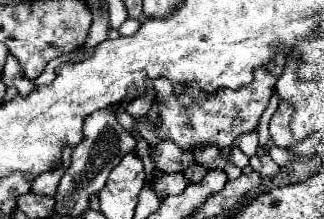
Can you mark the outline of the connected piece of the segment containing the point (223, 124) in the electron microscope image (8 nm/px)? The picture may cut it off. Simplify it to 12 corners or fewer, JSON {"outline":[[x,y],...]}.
{"outline":[[255,71],[241,89],[185,99],[157,79],[161,125],[135,119],[151,145],[171,139],[229,147],[257,129],[277,77]]}

